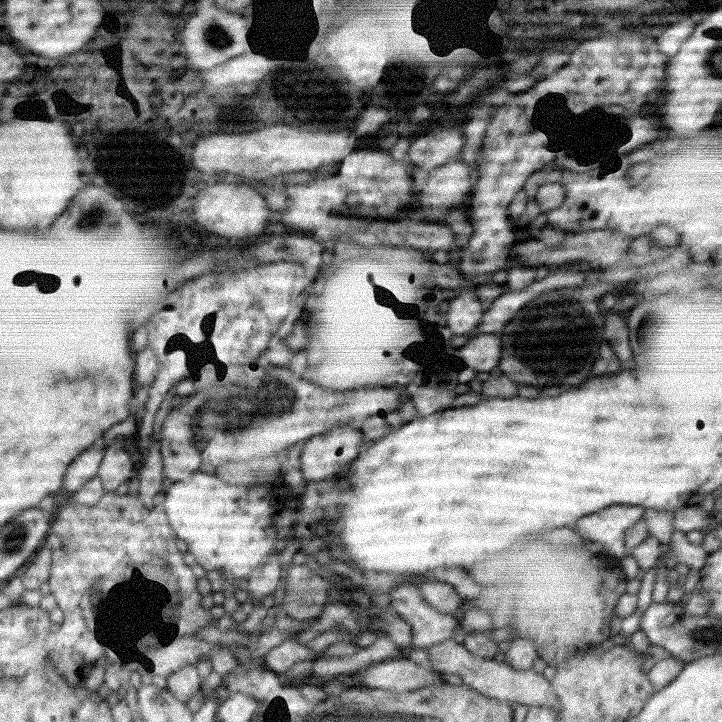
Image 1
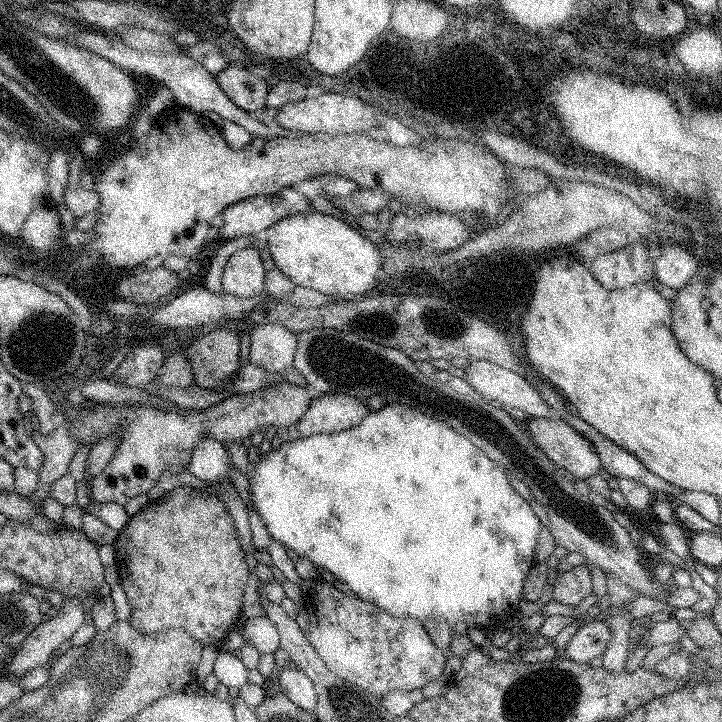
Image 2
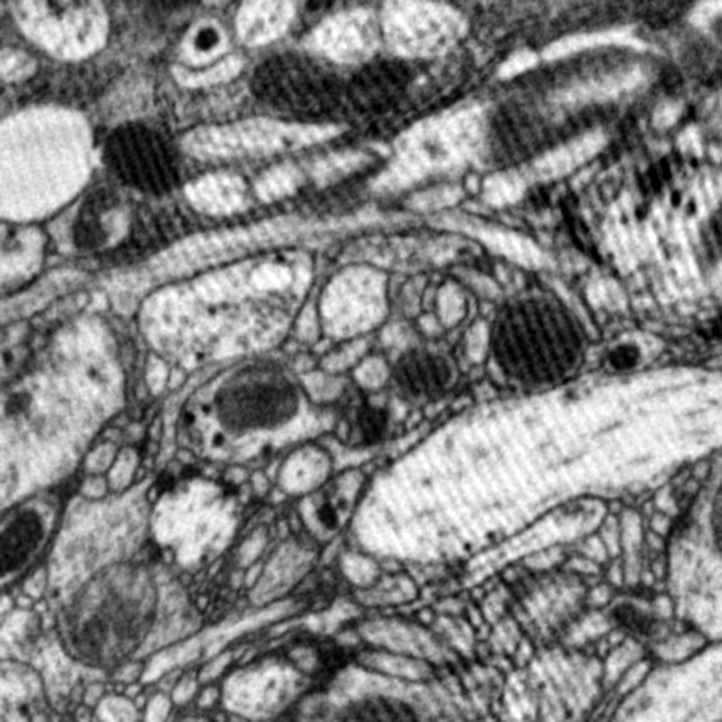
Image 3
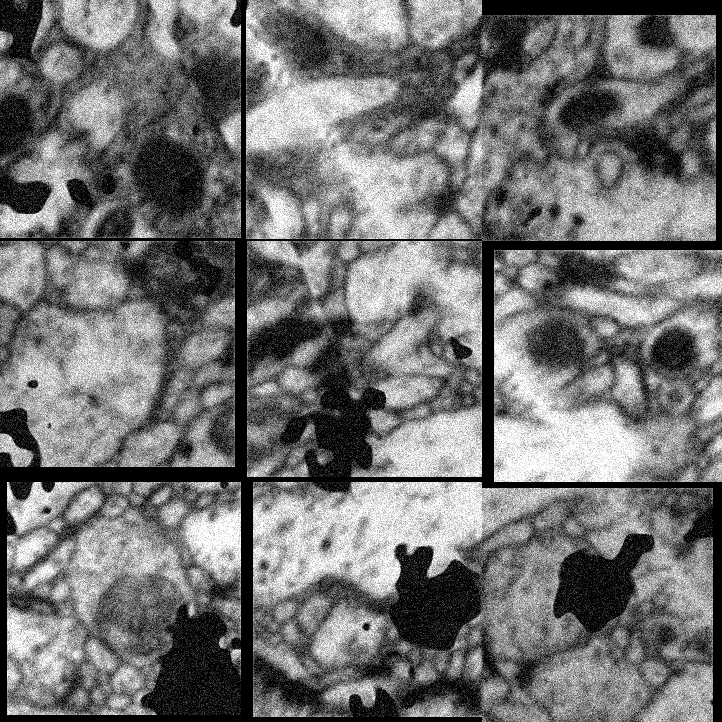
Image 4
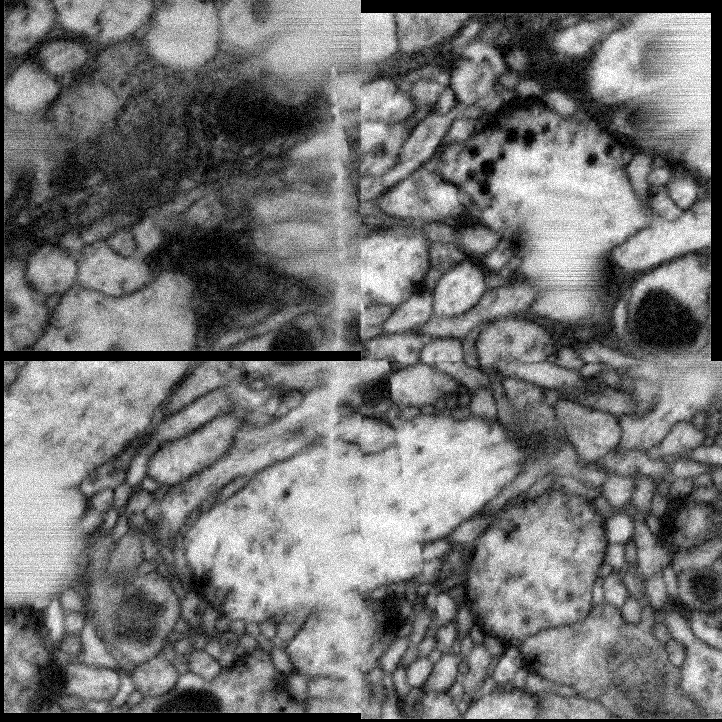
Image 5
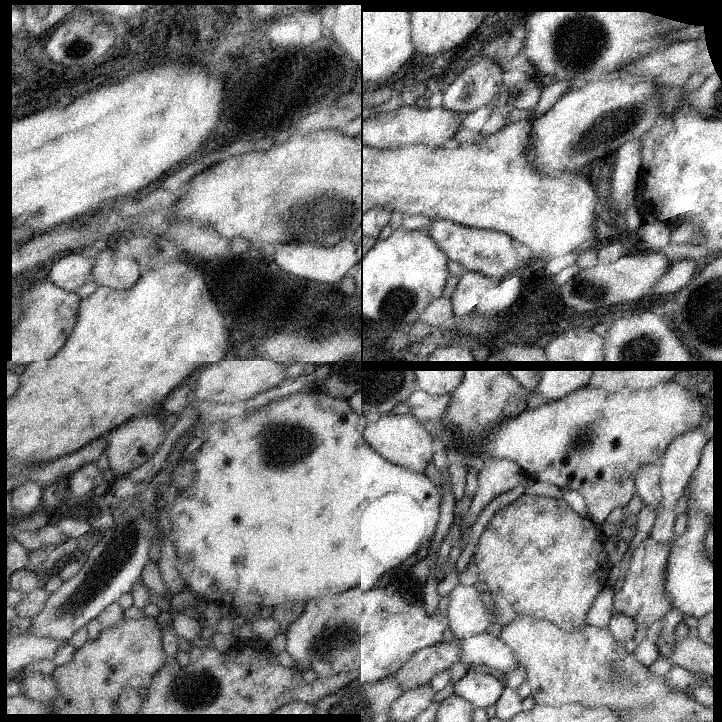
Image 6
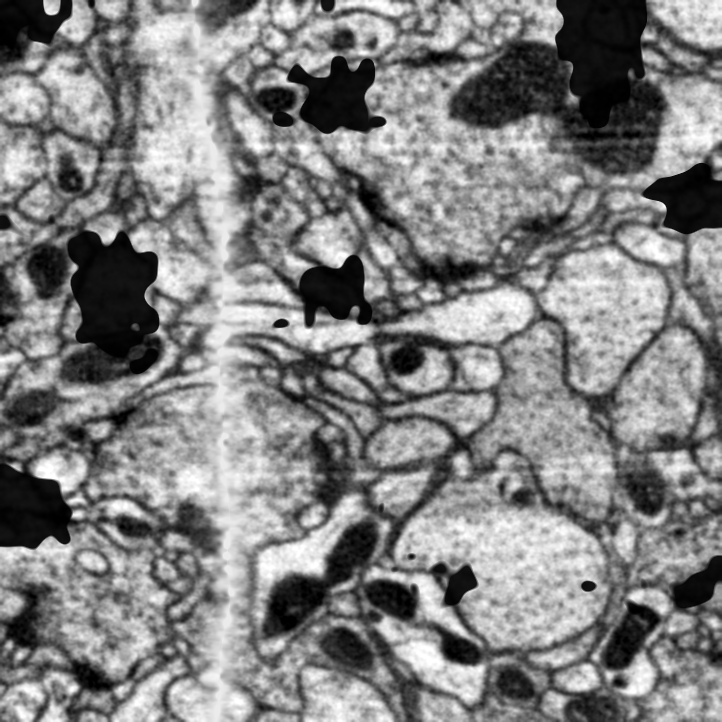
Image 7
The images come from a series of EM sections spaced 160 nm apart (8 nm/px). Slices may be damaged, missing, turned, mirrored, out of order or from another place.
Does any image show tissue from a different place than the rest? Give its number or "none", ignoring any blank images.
7

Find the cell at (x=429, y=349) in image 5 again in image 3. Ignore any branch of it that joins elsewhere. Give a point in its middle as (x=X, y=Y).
(x=474, y=344)

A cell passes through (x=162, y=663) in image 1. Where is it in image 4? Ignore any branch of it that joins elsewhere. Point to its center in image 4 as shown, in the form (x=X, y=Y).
(x=126, y=681)

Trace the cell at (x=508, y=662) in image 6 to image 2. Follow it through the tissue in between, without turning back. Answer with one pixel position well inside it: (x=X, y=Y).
(x=261, y=632)

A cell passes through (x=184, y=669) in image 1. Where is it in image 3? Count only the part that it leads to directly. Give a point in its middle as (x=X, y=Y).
(x=156, y=709)

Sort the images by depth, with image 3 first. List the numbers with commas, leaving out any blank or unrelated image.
3, 1, 4, 5, 2, 6

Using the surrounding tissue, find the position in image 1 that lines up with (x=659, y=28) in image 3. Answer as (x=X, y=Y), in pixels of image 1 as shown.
(x=672, y=57)

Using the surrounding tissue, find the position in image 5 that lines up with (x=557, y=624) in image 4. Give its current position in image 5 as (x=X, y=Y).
(x=559, y=602)

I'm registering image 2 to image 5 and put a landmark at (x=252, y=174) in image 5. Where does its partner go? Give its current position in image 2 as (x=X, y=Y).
(x=479, y=153)

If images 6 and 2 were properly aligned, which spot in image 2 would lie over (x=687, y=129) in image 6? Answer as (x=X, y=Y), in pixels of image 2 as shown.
(x=17, y=111)

